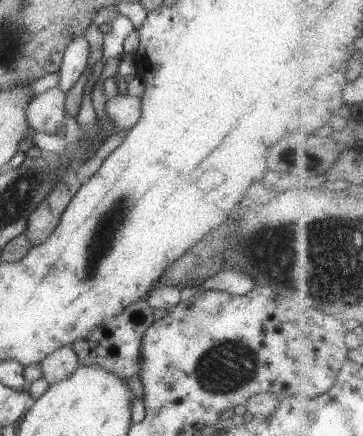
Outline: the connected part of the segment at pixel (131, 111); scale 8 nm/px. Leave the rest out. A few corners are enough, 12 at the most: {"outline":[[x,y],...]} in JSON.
{"outline":[[117,94],[105,106],[117,132],[142,116],[142,98]]}

